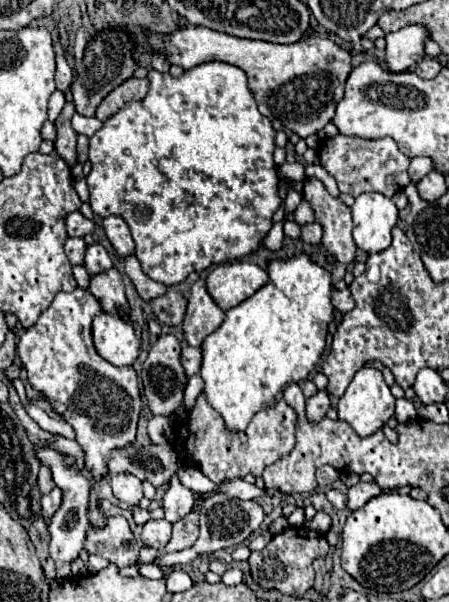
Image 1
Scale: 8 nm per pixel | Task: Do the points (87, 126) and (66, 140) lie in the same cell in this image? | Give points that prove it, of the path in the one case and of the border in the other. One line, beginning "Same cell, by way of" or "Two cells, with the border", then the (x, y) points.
Two cells, with the border (76, 113), (71, 120), (71, 126), (79, 135)

